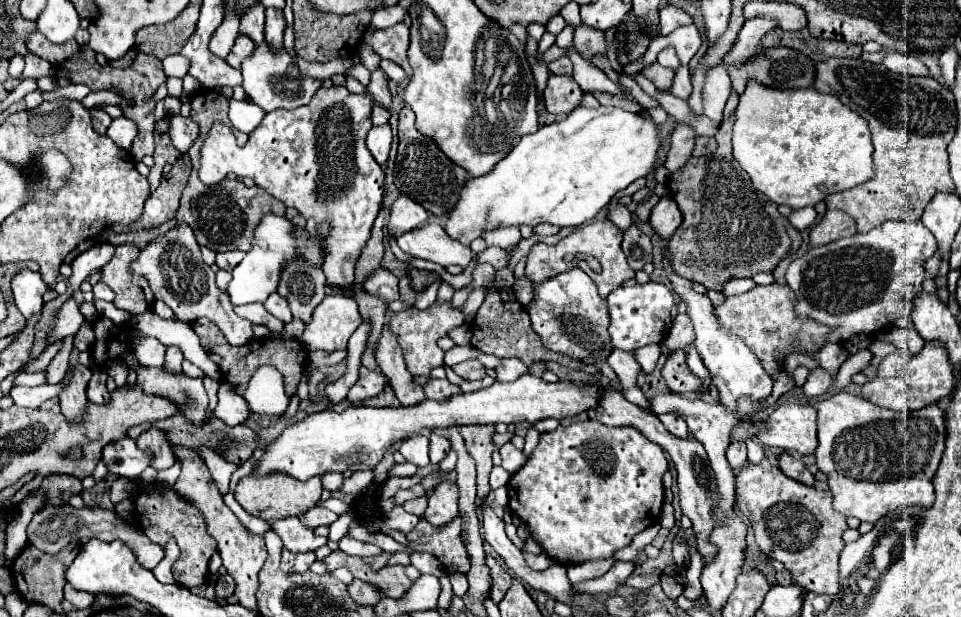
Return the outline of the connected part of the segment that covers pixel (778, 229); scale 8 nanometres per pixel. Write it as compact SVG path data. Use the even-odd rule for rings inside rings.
M733 117L721 123L715 135L719 147L713 155L691 157L687 167L671 175L667 183L671 197L683 213L683 223L667 243L671 267L677 275L705 285L707 291L721 291L723 285L735 277L751 277L761 271L771 273L777 263L791 253L793 245L793 239L787 235L785 217L777 211L777 205L753 187L749 175L733 159L731 123ZM685 255L695 255L705 273L685 267Z

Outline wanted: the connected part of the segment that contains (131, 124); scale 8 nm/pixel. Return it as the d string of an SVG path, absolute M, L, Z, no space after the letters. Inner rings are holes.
M119 117L119 119L113 119L111 127L107 129L107 135L121 149L131 149L133 139L137 137L137 125L135 125L135 121L131 121L127 117Z

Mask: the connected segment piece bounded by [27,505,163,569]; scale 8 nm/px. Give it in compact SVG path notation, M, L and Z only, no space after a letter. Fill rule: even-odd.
M71 505L67 507L47 507L43 511L37 511L29 523L27 529L27 539L31 543L35 543L35 547L39 547L43 553L59 553L65 545L69 545L75 539L103 539L103 541L123 541L127 547L131 547L131 551L135 553L137 561L147 567L153 569L161 559L163 559L163 547L153 543L151 539L147 539L147 535L143 535L143 531L139 531L137 527L133 527L127 521L121 521L119 515L115 515L113 511L101 509L101 507L85 507L85 509L75 509Z

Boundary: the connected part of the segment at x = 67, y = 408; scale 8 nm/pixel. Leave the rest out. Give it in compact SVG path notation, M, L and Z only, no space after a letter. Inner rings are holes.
M77 365L73 379L69 381L69 385L59 395L61 411L69 423L81 423L83 421L83 413L89 405L89 399L87 399L89 379L91 379L91 369L85 365Z

